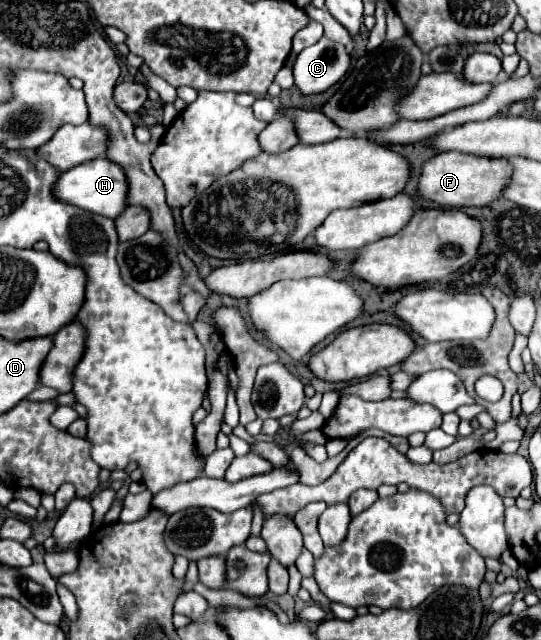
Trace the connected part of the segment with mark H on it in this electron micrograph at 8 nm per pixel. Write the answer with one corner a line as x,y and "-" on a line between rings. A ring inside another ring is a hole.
98,158
98,160
88,160
84,164
78,164
76,168
70,168
68,172
60,174
56,186
54,186
56,198
62,202
80,206
88,212
96,212
108,218
118,218
126,208
128,208
128,180
124,170
110,162
108,158

